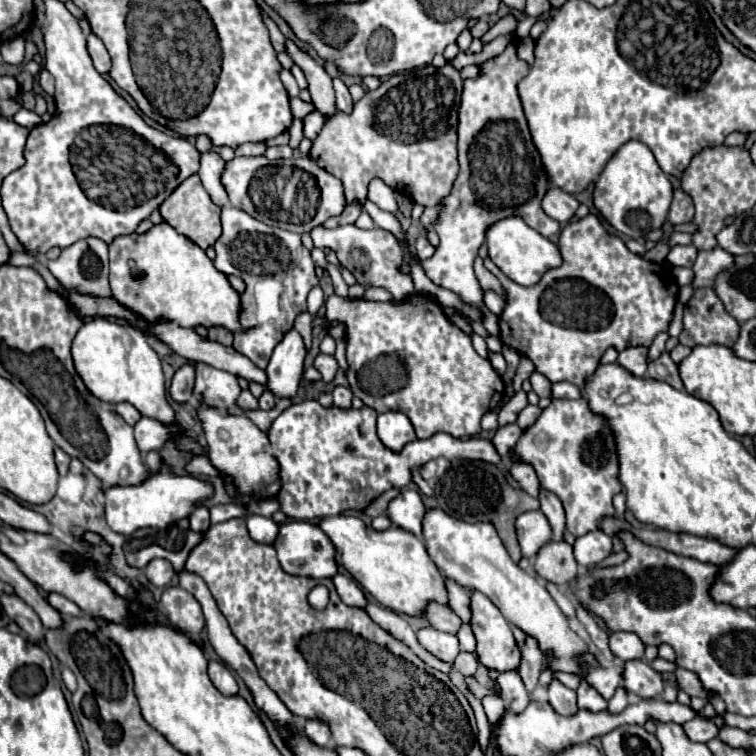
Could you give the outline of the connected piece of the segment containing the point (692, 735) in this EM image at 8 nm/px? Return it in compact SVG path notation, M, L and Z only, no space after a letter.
M698 714L694 716L692 720L688 720L684 726L684 732L686 736L692 740L692 742L710 742L712 738L716 738L718 734L718 726L706 718L704 714Z

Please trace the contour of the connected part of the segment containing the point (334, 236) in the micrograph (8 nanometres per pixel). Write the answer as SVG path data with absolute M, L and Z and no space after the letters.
M354 224L338 226L334 230L326 230L322 226L316 226L310 232L310 236L312 236L316 248L332 248L338 254L340 264L356 276L360 286L364 286L364 288L386 288L398 300L406 300L416 292L410 274L400 272L400 266L404 264L404 254L402 254L398 240L388 230L382 230L382 228L360 230Z

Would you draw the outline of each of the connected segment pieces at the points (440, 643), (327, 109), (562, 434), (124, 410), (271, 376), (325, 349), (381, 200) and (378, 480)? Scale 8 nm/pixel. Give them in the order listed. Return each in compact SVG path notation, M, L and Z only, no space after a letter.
M422 628L418 632L418 642L436 658L444 660L444 662L454 662L454 658L458 656L460 648L458 648L458 638L454 634L448 632L438 632L436 628Z
M286 40L286 52L298 64L308 80L308 90L312 94L312 102L316 110L320 110L326 116L332 116L336 112L336 102L334 102L334 88L332 88L332 78L328 72L310 56L306 54L294 40Z
M586 398L552 400L552 404L542 410L540 418L522 432L518 444L512 448L512 460L534 466L540 486L562 500L566 528L572 534L584 536L598 528L602 516L614 514L612 498L622 490L614 436L604 420L590 412Z
M120 402L120 404L116 404L116 412L118 412L130 426L134 426L134 424L142 418L142 414L140 414L132 404L128 404L128 402Z
M292 328L286 332L284 340L274 348L272 358L266 368L266 388L276 398L294 398L304 374L304 356L306 348L302 336Z
M326 324L326 336L324 336L320 344L320 352L327 355L334 355L336 350L336 341L330 334L330 326Z
M372 180L370 188L368 188L368 200L372 200L378 208L388 210L388 212L396 212L398 204L396 204L396 192L392 188L388 188L382 180Z
M306 398L286 408L272 422L266 436L270 440L270 452L278 460L278 482L282 484L274 500L280 502L280 510L286 516L316 522L348 510L364 512L386 490L408 486L414 470L440 456L486 460L500 466L500 456L490 440L458 440L442 432L426 440L412 440L400 452L392 452L376 434L376 416L368 406L360 410L324 408L318 400Z

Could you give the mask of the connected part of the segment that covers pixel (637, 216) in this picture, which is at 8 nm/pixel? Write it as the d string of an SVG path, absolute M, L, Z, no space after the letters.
M628 140L616 150L598 176L592 196L594 206L610 226L634 240L640 240L646 238L650 230L658 230L664 224L672 202L672 184L654 160L650 148L640 140Z

